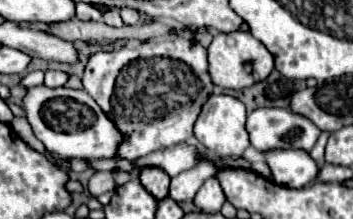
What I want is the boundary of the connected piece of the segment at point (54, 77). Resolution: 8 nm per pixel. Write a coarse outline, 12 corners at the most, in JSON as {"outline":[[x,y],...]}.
{"outline":[[45,72],[43,84],[47,88],[59,88],[67,82],[63,72]]}

